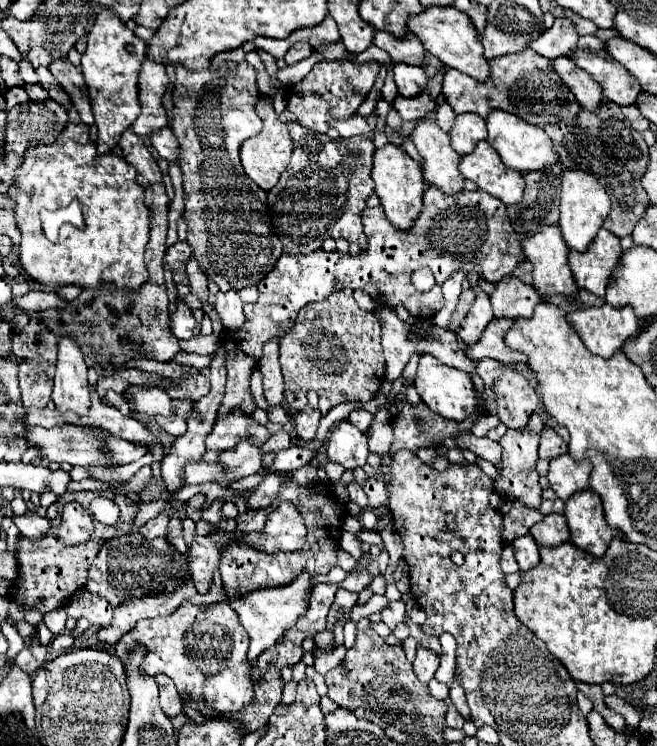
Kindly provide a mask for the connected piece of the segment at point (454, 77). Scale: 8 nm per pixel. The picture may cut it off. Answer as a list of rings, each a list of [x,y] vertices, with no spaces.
[[[530,49],[496,57],[492,61],[492,75],[484,83],[454,69],[446,69],[442,95],[456,115],[478,113],[480,117],[486,117],[492,109],[502,109],[534,125],[556,123],[556,121],[574,123],[580,111],[580,105],[570,95],[570,89],[558,79],[558,75],[554,75],[554,71],[550,71],[550,61],[542,59],[538,53]]]

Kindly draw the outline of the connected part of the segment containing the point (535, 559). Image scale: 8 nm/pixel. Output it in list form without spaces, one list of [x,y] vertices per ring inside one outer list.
[[[524,535],[524,537],[514,539],[512,549],[514,549],[516,561],[520,565],[520,571],[528,571],[528,569],[532,569],[532,567],[536,567],[540,563],[538,545],[536,545],[532,535]]]

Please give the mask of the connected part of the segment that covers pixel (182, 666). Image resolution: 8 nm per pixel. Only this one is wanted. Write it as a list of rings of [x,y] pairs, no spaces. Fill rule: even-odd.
[[[182,603],[174,615],[144,619],[136,623],[130,635],[124,635],[116,645],[116,655],[126,659],[126,647],[130,643],[146,643],[148,655],[142,669],[146,675],[164,673],[178,687],[180,695],[194,695],[194,699],[206,699],[218,713],[240,711],[250,705],[252,683],[250,683],[250,661],[246,659],[248,639],[242,627],[238,627],[238,615],[234,615],[228,603],[210,607]]]

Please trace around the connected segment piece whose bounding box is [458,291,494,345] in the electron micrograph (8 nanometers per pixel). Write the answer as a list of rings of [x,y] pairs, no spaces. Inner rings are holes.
[[[476,291],[476,299],[474,299],[470,311],[466,313],[466,319],[460,325],[458,335],[464,339],[466,345],[476,343],[480,339],[482,331],[486,329],[486,325],[490,323],[490,319],[494,319],[490,299],[484,291]]]

